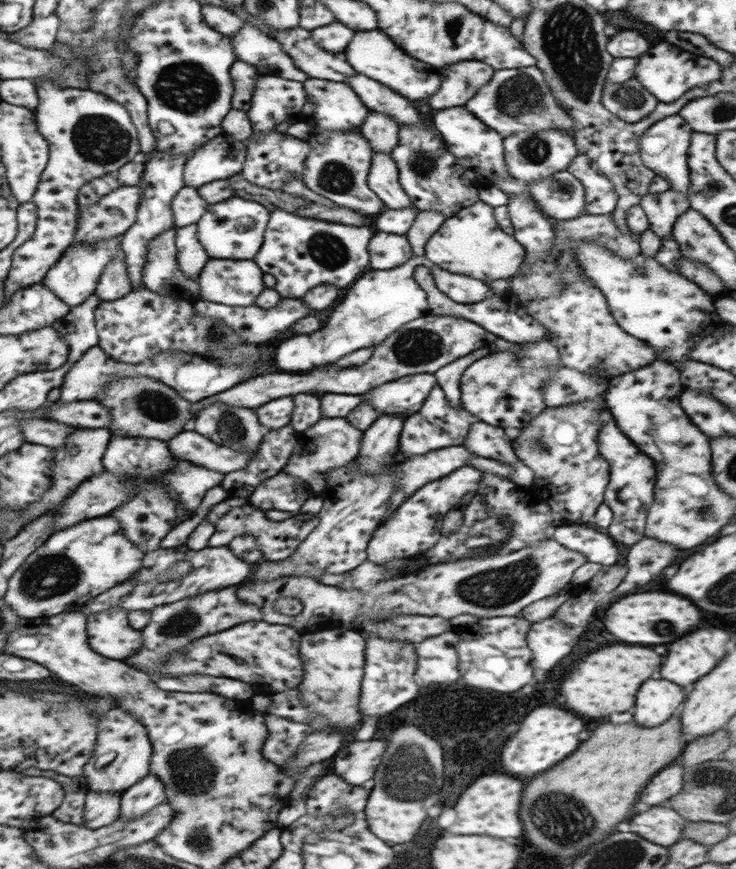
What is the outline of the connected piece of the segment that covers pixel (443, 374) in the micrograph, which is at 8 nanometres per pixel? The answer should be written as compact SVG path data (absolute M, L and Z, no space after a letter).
M482 348L482 350L476 350L472 354L468 354L463 358L454 360L454 362L447 366L442 366L440 370L436 370L434 377L438 380L438 385L441 390L445 393L447 398L447 404L457 408L461 406L461 394L460 393L460 382L464 370L468 369L474 362L478 361L478 358L484 358L488 356L488 348Z

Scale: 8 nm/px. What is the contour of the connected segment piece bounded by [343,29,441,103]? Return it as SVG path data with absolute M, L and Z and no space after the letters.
M377 29L356 31L343 52L356 72L391 88L413 103L430 99L440 88L441 74L435 66L408 56L387 34Z

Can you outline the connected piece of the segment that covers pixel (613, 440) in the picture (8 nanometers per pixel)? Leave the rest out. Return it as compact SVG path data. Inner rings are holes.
M602 416L602 418L605 421L602 422L600 434L598 434L598 450L608 461L610 469L604 502L613 512L613 521L605 532L618 543L634 544L646 537L644 534L646 516L648 516L648 510L656 496L654 492L657 481L655 462L647 454L642 453L639 448L636 448L635 443L628 440L623 432L620 432L620 428L614 424L614 420L608 420L606 416Z

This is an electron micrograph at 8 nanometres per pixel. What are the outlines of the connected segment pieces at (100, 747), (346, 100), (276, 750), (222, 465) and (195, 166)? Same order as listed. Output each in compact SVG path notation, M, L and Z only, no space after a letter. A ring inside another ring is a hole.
M120 708L110 709L98 719L97 741L92 753L94 758L84 764L83 775L87 778L88 790L122 794L149 773L153 746L145 726Z
M308 78L303 82L306 93L306 102L303 106L303 114L312 122L314 127L327 130L355 130L362 126L366 120L369 110L354 92L354 89L344 82L322 80L320 78Z
M272 714L266 716L266 726L268 726L268 738L262 750L264 750L264 758L274 764L284 764L292 760L296 746L312 732L308 724L290 722L284 718L276 718Z
M191 427L186 432L180 432L178 436L167 441L169 451L176 458L182 458L196 466L216 470L216 472L234 472L242 470L248 464L248 454L238 450L232 450L210 442L208 438L198 435Z
M225 132L211 138L195 151L183 166L185 186L198 188L230 178L240 173L245 164L245 141L236 140Z

